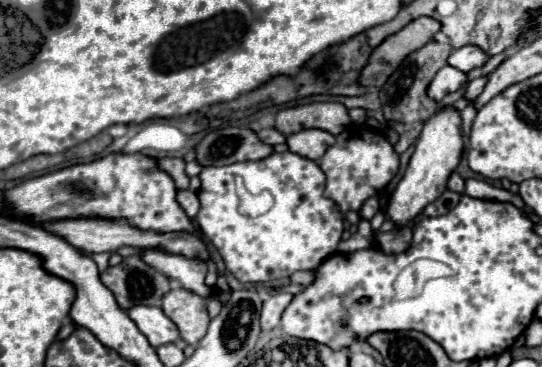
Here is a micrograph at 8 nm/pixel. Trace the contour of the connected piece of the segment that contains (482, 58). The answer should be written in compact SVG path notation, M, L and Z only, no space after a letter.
M464 46L464 48L458 48L450 54L448 64L454 68L460 68L460 72L470 72L472 68L482 66L486 60L488 60L488 56L480 48Z

